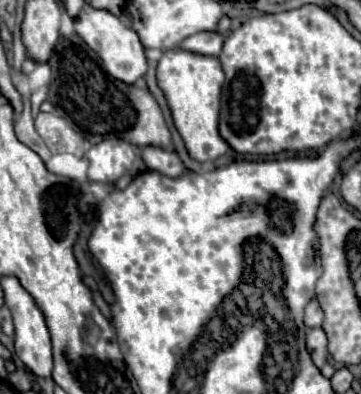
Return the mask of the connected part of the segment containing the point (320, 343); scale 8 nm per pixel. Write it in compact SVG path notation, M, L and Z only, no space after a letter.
M321 327L307 331L307 349L309 349L309 353L311 353L317 367L323 367L327 363L327 359L329 359L327 337L325 337Z

